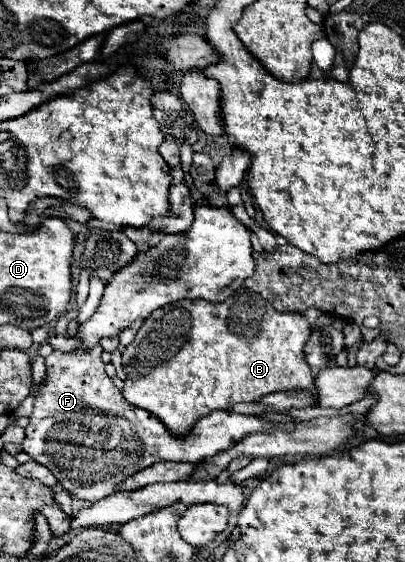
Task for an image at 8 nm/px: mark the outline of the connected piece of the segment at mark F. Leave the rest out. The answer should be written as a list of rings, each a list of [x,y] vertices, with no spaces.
[[[97,345],[89,353],[83,353],[83,355],[54,351],[45,358],[47,383],[41,390],[41,395],[35,399],[35,407],[29,417],[29,425],[25,429],[25,441],[23,441],[23,451],[29,453],[33,461],[49,467],[51,473],[63,485],[63,489],[69,491],[71,495],[77,495],[79,499],[95,503],[115,493],[117,485],[123,479],[137,473],[139,469],[145,469],[157,463],[159,459],[199,463],[203,461],[203,457],[211,457],[223,449],[229,449],[247,433],[267,431],[273,427],[273,423],[265,423],[253,415],[215,411],[215,413],[209,413],[207,417],[201,417],[195,423],[195,429],[187,433],[187,437],[181,437],[181,439],[171,437],[171,433],[167,433],[167,427],[153,413],[147,413],[125,401],[121,389],[117,389],[113,381],[107,377],[105,365],[101,361],[101,353],[103,349],[101,345]]]

